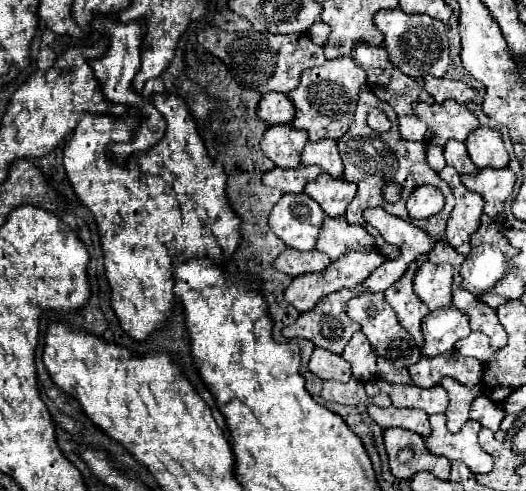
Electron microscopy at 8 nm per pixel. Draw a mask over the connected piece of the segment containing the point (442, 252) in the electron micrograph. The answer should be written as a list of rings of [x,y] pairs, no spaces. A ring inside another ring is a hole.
[[[439,240],[433,248],[433,252],[429,252],[429,262],[439,264],[439,262],[449,262],[455,268],[455,284],[459,286],[461,276],[459,276],[459,260],[463,260],[461,254],[451,254],[451,246],[447,244],[447,240]]]

